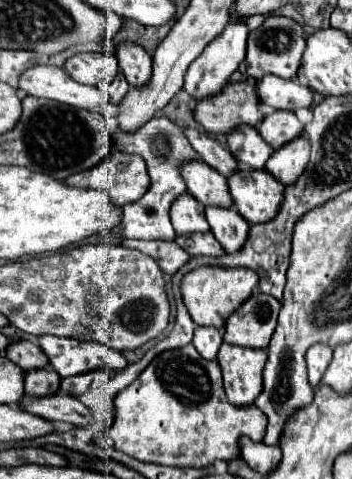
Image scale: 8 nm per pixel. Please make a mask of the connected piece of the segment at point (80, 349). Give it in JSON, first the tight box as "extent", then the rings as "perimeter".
{"extent":[39,335,127,375],"perimeter":[[[43,335],[39,337],[39,347],[49,359],[49,365],[61,375],[79,375],[97,367],[105,367],[109,371],[119,371],[127,365],[125,357],[119,351],[105,347],[95,341],[79,341],[73,337],[57,337]]]}

